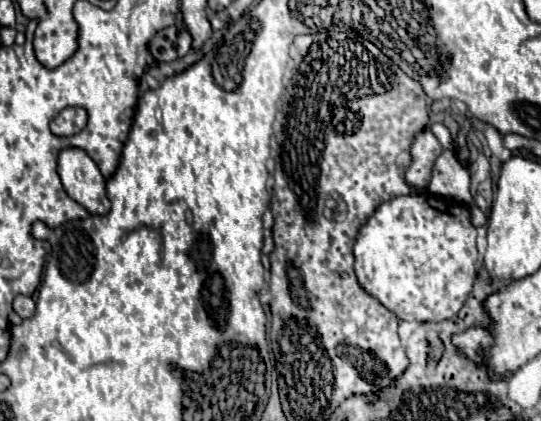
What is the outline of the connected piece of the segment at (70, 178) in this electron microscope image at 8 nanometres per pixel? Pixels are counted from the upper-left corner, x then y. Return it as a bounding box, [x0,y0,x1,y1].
[58,149,110,215]

